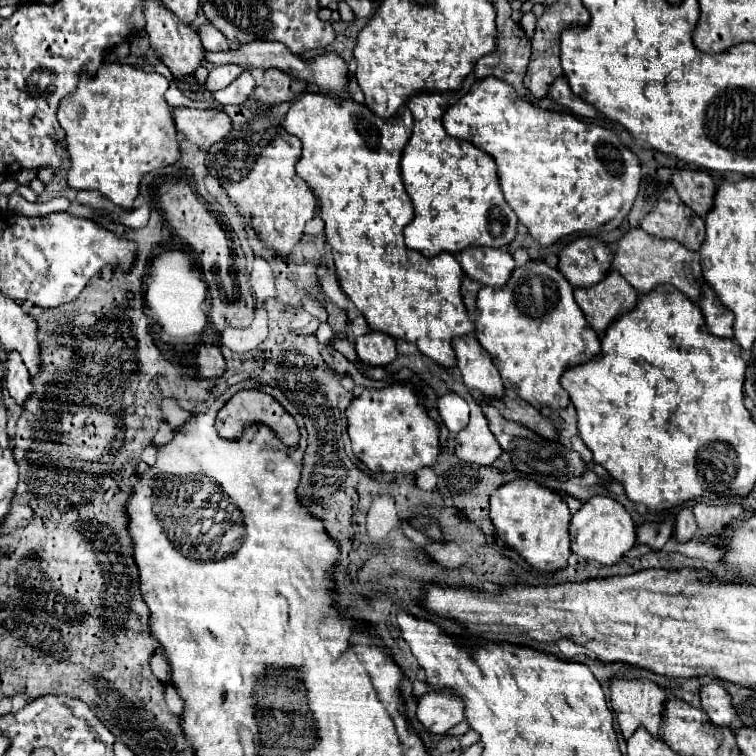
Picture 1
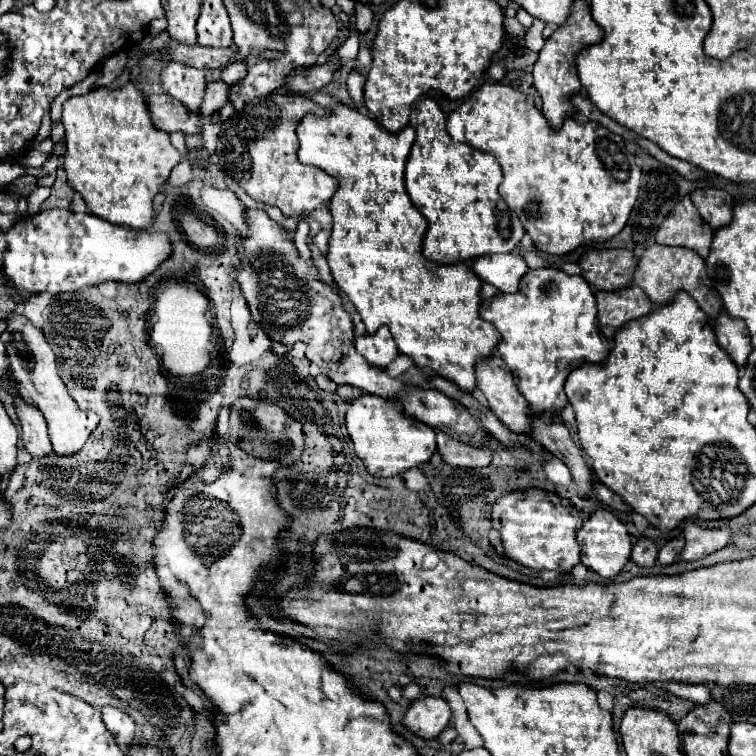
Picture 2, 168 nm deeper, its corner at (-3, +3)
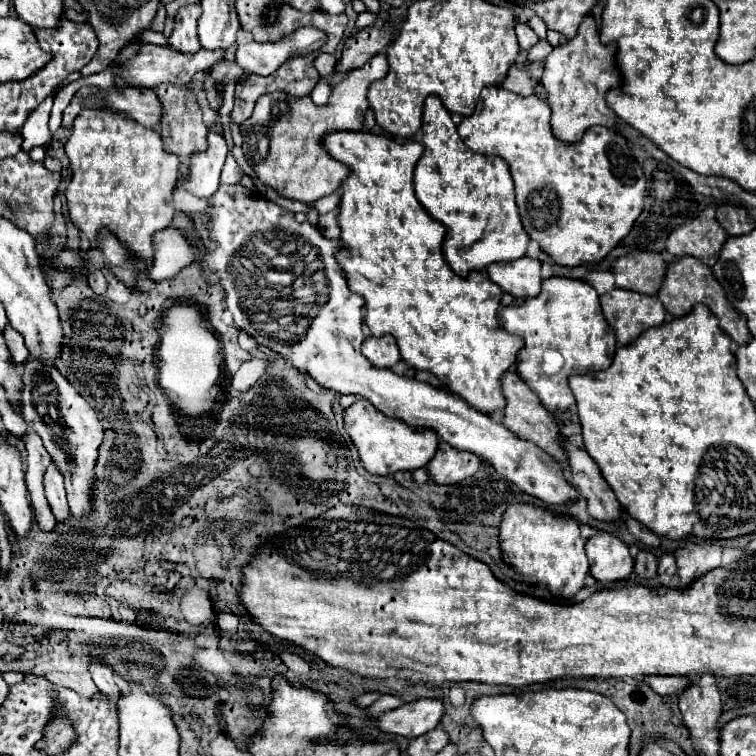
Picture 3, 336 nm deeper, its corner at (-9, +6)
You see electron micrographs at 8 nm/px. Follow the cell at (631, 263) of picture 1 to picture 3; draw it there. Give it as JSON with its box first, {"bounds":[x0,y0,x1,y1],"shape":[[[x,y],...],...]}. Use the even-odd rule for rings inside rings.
{"bounds":[658,257,752,345],"shape":[[[680,257],[680,259],[676,259],[674,263],[670,263],[668,275],[666,275],[666,279],[664,279],[664,285],[662,285],[660,293],[658,293],[658,297],[660,297],[662,305],[666,307],[666,311],[668,311],[672,317],[684,317],[684,315],[688,315],[688,311],[692,311],[692,307],[694,307],[696,303],[702,303],[702,305],[706,305],[706,307],[718,317],[720,327],[732,337],[734,343],[746,345],[746,343],[752,339],[752,333],[750,333],[750,329],[748,329],[748,325],[746,325],[746,317],[740,317],[740,313],[734,311],[734,307],[728,303],[728,299],[726,299],[726,295],[724,295],[724,289],[722,289],[720,283],[716,281],[714,273],[712,273],[706,265],[702,265],[700,259]]]}

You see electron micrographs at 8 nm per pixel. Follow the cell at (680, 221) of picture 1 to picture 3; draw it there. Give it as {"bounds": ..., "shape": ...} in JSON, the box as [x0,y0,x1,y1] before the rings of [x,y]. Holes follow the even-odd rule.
{"bounds":[666,207,728,267],"shape":[[[706,207],[704,213],[700,213],[696,219],[686,221],[670,233],[666,251],[676,259],[692,255],[696,259],[702,259],[704,265],[714,267],[726,239],[728,233],[718,225],[716,209]]]}

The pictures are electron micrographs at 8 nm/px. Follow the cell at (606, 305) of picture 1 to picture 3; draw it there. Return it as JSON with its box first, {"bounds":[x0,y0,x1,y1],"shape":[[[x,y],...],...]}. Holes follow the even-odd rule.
{"bounds":[600,289,666,345],"shape":[[[614,289],[600,297],[600,305],[620,345],[632,343],[640,333],[662,325],[666,319],[666,309],[656,295]]]}

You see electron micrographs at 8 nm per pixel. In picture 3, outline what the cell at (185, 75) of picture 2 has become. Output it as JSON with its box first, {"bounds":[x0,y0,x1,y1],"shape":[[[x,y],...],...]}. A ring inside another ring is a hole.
{"bounds":[156,85,208,179],"shape":[[[160,85],[156,95],[158,95],[158,101],[162,105],[160,135],[164,139],[164,151],[174,153],[180,159],[182,179],[186,179],[188,177],[188,167],[190,167],[190,157],[194,153],[200,153],[200,151],[208,149],[208,129],[202,121],[202,111],[200,111],[198,103],[194,101],[194,95],[186,87]]]}

